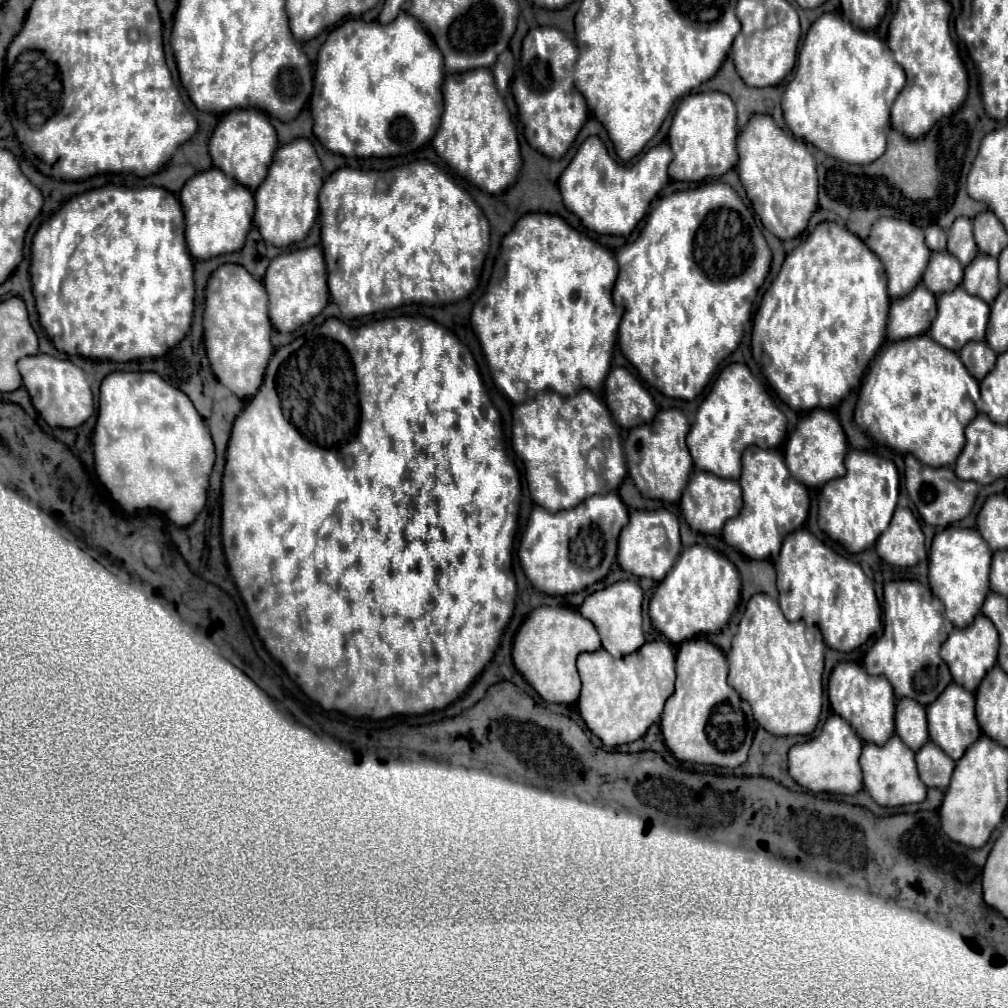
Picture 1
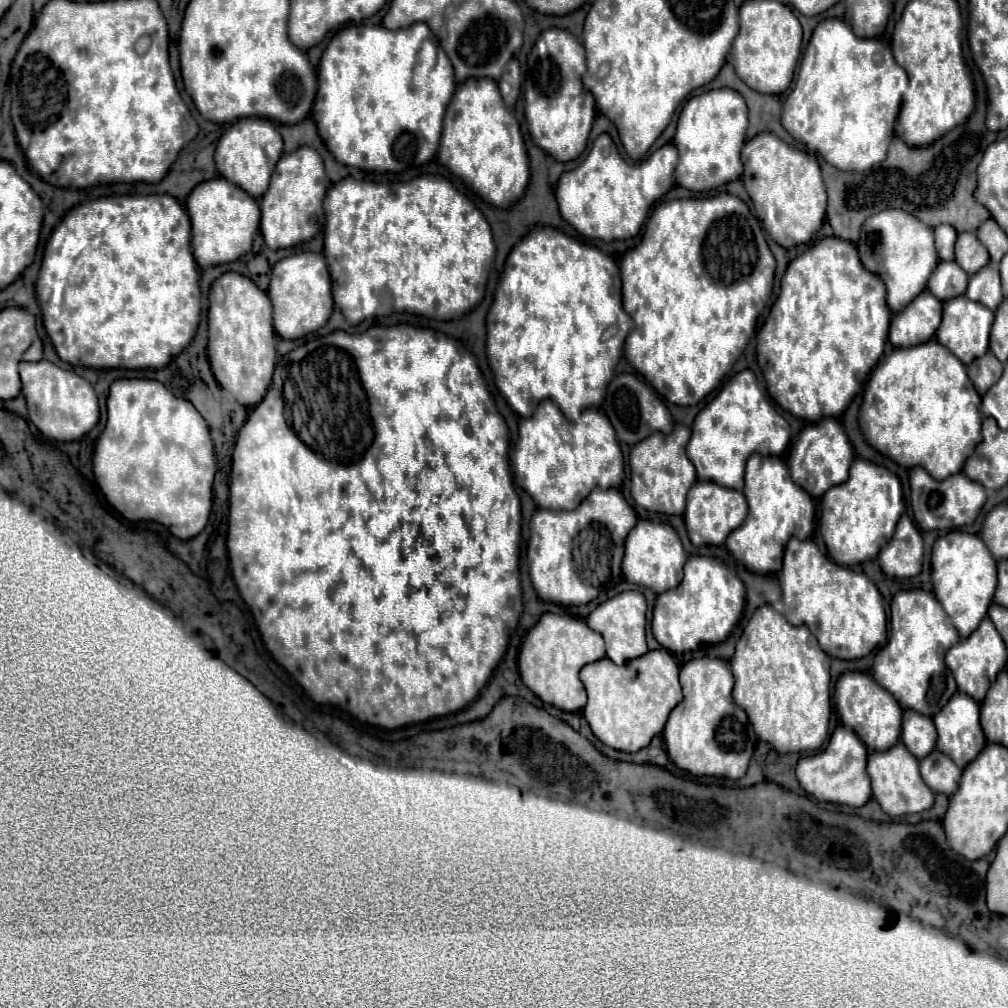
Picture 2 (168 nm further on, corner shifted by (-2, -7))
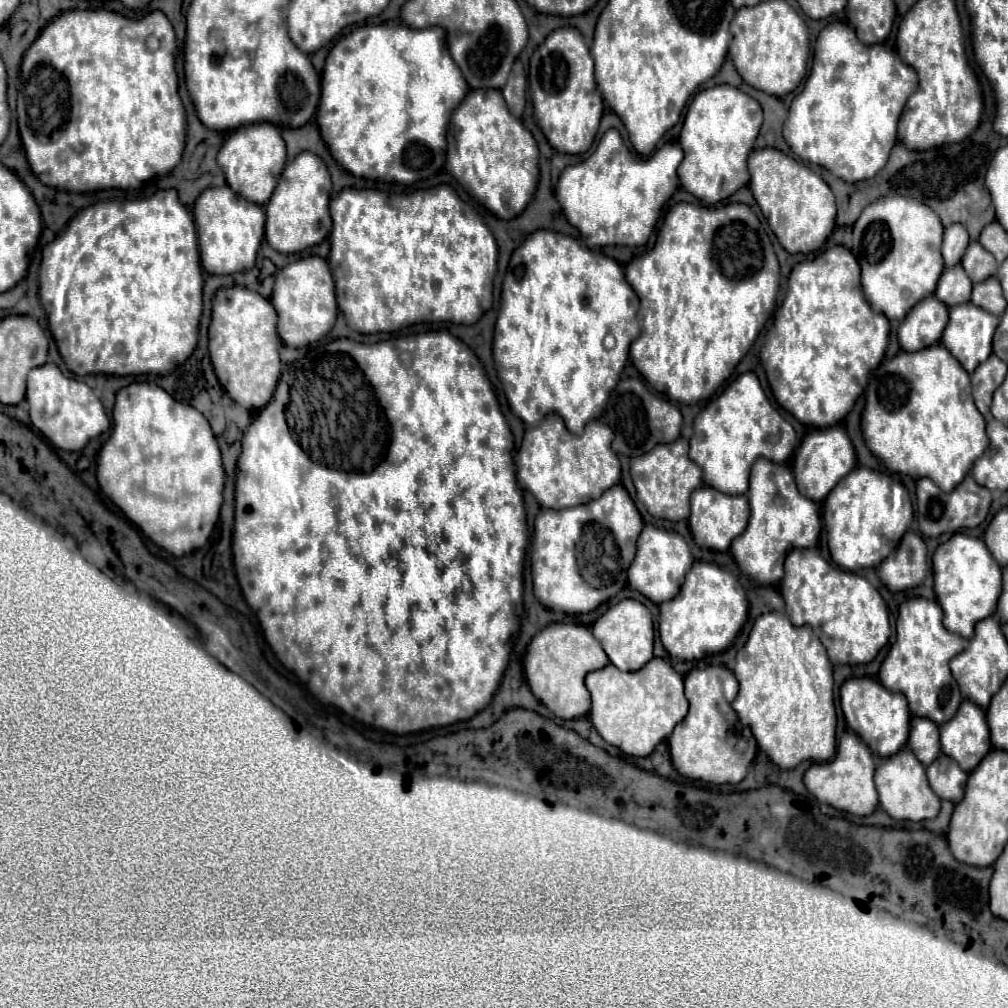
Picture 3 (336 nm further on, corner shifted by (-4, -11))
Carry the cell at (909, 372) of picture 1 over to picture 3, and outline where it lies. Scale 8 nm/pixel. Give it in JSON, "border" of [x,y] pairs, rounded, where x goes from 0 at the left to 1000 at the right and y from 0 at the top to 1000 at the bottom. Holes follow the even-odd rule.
{"border":[[[925,342],[907,350],[893,348],[863,374],[855,430],[861,445],[883,467],[907,475],[925,473],[940,489],[980,443],[976,424],[976,414],[964,396],[962,374],[937,342]]]}

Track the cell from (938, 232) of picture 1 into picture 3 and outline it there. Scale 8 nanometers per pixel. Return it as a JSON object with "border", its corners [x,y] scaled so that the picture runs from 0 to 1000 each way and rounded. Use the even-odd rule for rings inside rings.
{"border":[[[946,221],[937,227],[937,239],[935,239],[935,253],[938,265],[950,263],[952,255],[956,253],[956,247],[960,245],[960,231],[956,223]]]}

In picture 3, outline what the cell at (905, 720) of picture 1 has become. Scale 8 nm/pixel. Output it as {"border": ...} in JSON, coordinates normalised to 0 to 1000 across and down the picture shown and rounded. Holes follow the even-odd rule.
{"border":[[[905,711],[901,739],[911,755],[921,761],[933,747],[931,719],[927,715],[921,715],[919,711]]]}

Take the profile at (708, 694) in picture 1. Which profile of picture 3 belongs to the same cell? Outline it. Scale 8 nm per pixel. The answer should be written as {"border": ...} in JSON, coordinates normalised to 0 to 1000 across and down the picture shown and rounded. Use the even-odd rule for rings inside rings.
{"border":[[[716,660],[687,664],[679,672],[679,686],[685,697],[683,709],[669,721],[663,731],[665,751],[673,767],[702,777],[734,777],[740,771],[752,739],[746,725],[732,713],[726,695],[732,688],[728,668]]]}

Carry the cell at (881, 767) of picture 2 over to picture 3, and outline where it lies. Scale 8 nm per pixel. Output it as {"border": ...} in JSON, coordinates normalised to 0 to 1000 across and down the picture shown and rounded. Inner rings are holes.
{"border":[[[895,743],[893,747],[875,753],[869,761],[867,777],[869,777],[871,789],[873,789],[873,801],[889,814],[927,813],[933,805],[933,793],[929,791],[929,787],[925,787],[925,783],[919,775],[917,759],[913,759],[913,755],[909,755],[909,749],[903,743]]]}

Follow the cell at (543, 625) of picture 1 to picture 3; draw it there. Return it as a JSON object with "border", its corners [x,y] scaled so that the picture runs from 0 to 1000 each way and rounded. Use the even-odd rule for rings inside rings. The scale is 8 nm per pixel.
{"border":[[[548,618],[532,628],[524,640],[520,668],[528,688],[556,713],[573,713],[585,705],[585,688],[579,672],[603,660],[603,650],[587,632],[585,622],[573,618]]]}

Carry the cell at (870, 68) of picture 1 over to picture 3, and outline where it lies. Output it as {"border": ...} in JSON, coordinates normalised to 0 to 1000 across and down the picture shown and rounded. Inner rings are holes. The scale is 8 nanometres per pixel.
{"border":[[[827,21],[827,23],[819,25],[819,27],[813,31],[812,39],[810,39],[810,45],[808,45],[808,59],[806,59],[806,68],[804,68],[804,74],[802,74],[802,80],[800,80],[796,92],[788,96],[788,100],[786,100],[784,108],[782,108],[782,116],[780,116],[780,120],[778,120],[776,134],[778,134],[780,142],[784,144],[784,148],[786,148],[796,160],[813,164],[813,166],[821,168],[825,174],[829,174],[829,176],[833,176],[833,178],[837,178],[837,180],[841,180],[841,182],[855,180],[855,178],[863,178],[863,176],[867,176],[867,174],[879,164],[881,154],[883,154],[883,148],[885,148],[887,142],[889,142],[889,122],[891,122],[891,116],[893,116],[893,112],[895,112],[897,102],[901,100],[901,96],[903,96],[909,88],[911,88],[909,70],[907,70],[903,64],[895,63],[893,57],[891,57],[886,50],[881,49],[876,44],[855,45],[855,43],[851,41],[851,37],[843,25],[833,23],[833,21]]]}

